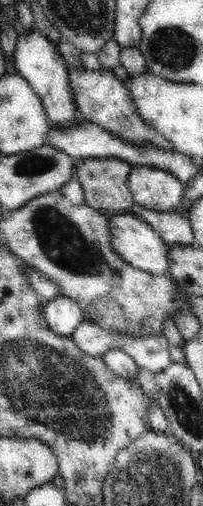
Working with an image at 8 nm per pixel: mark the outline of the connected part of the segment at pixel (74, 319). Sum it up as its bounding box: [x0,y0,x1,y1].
[45,296,84,337]

